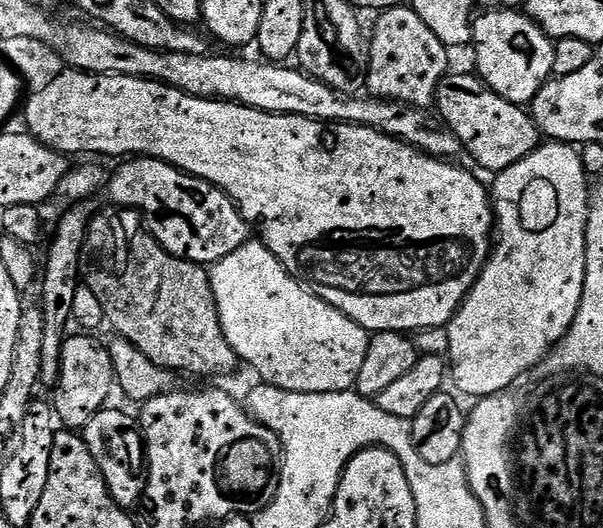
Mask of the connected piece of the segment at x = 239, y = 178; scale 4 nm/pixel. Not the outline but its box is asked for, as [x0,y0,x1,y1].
[22,70,494,334]

